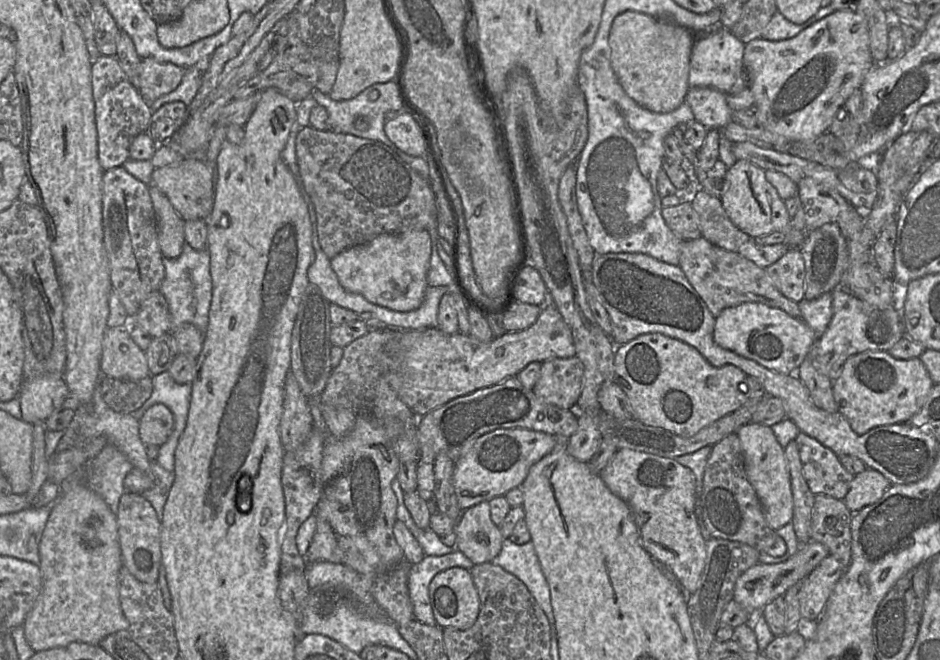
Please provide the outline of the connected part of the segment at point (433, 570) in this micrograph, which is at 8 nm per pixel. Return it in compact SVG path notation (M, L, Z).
M456 549L443 556L425 555L420 563L412 565L408 590L415 619L427 625L436 624L429 599L429 585L435 575L452 567L471 570L473 566L474 564Z

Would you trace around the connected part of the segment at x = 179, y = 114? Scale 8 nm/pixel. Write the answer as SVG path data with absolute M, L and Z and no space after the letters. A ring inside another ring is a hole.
M172 101L165 103L156 111L151 111L148 133L158 144L166 143L173 133L185 122L188 106L182 101Z

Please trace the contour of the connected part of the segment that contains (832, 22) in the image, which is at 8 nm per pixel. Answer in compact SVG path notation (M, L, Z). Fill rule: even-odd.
M838 10L790 39L769 41L757 38L750 41L744 47L743 64L747 87L754 96L754 106L758 111L758 127L791 140L808 141L829 132L835 114L850 95L861 88L875 61L870 51L865 19L853 11Z

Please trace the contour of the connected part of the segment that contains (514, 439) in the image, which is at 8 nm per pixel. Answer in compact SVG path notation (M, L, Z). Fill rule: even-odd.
M525 428L498 429L477 438L454 464L453 486L459 508L464 511L520 487L529 469L551 453L556 443L557 438L554 435Z

